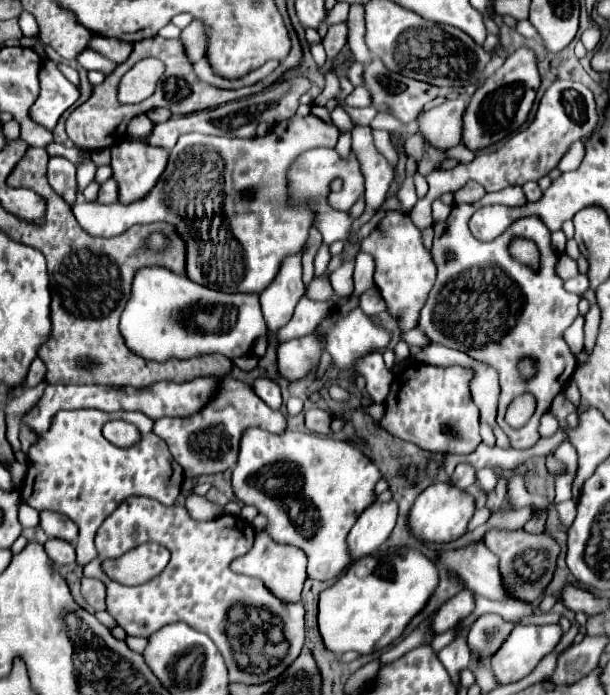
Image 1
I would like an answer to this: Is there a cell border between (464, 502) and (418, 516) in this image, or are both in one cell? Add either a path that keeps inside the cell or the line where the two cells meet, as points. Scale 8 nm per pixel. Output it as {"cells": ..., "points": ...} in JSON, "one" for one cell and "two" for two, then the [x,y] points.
{"cells":"one","points":[[442,515]]}

